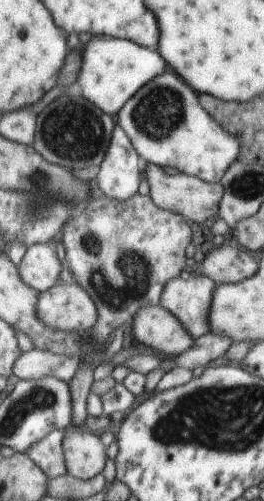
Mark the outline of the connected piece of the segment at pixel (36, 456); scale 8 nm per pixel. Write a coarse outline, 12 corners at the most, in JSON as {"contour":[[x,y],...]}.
{"contour":[[64,430],[51,431],[27,449],[47,479],[67,474]]}

